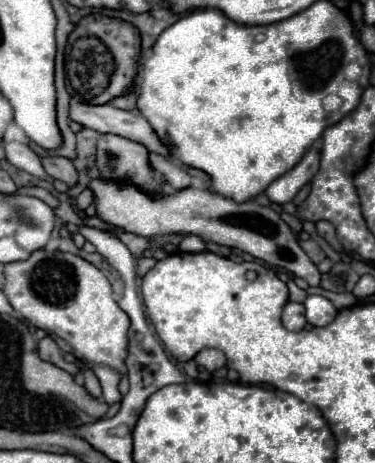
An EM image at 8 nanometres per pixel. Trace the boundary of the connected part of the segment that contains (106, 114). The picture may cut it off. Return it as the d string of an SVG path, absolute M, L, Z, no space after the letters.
M79 104L79 106L71 106L71 120L103 134L109 132L109 134L129 138L133 142L143 144L149 152L171 158L169 148L159 140L151 124L143 116L137 116L133 112L119 110L111 104L103 104L103 106Z

